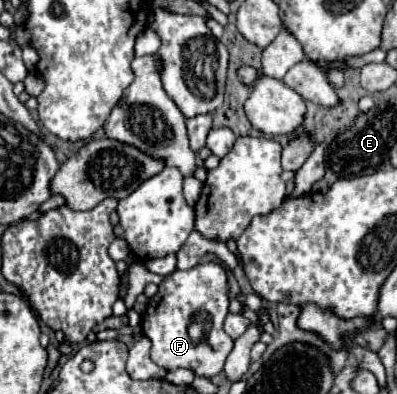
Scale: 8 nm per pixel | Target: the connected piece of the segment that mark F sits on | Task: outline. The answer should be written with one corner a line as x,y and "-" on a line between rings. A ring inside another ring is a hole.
200,263
188,271
174,271
158,285
158,293
148,301
142,315
142,333
150,339
152,361
166,369
176,371
180,367
192,369
198,377
216,377
226,357
230,355
234,341
222,329
228,315
228,271
220,263
-
198,297
198,299
192,299
-
150,315
150,327
148,327

